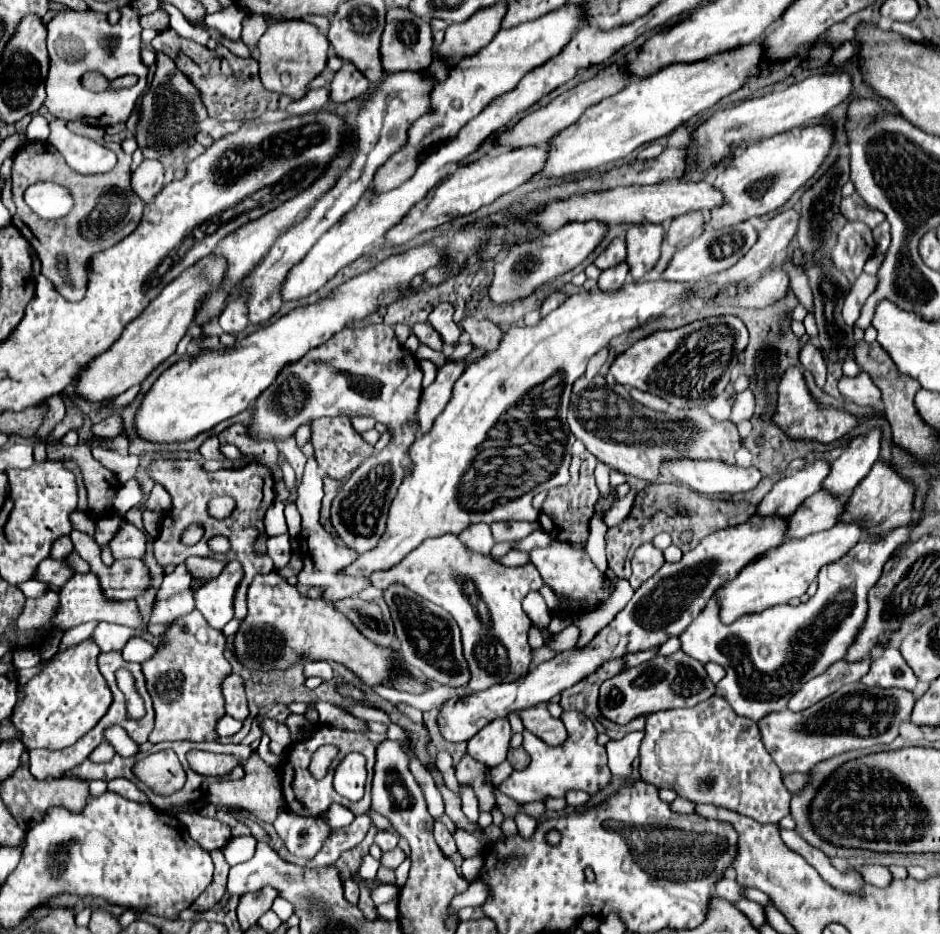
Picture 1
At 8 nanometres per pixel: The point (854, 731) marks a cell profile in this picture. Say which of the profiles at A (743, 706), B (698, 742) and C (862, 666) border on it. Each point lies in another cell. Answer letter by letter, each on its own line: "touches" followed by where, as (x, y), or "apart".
A: touches (772, 711)
B: touches (766, 750)
C: touches (823, 698)

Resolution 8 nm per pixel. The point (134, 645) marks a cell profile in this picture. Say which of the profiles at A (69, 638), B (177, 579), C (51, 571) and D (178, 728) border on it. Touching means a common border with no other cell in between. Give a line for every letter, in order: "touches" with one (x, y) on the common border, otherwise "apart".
A: apart
B: apart
C: apart
D: touches (149, 659)

